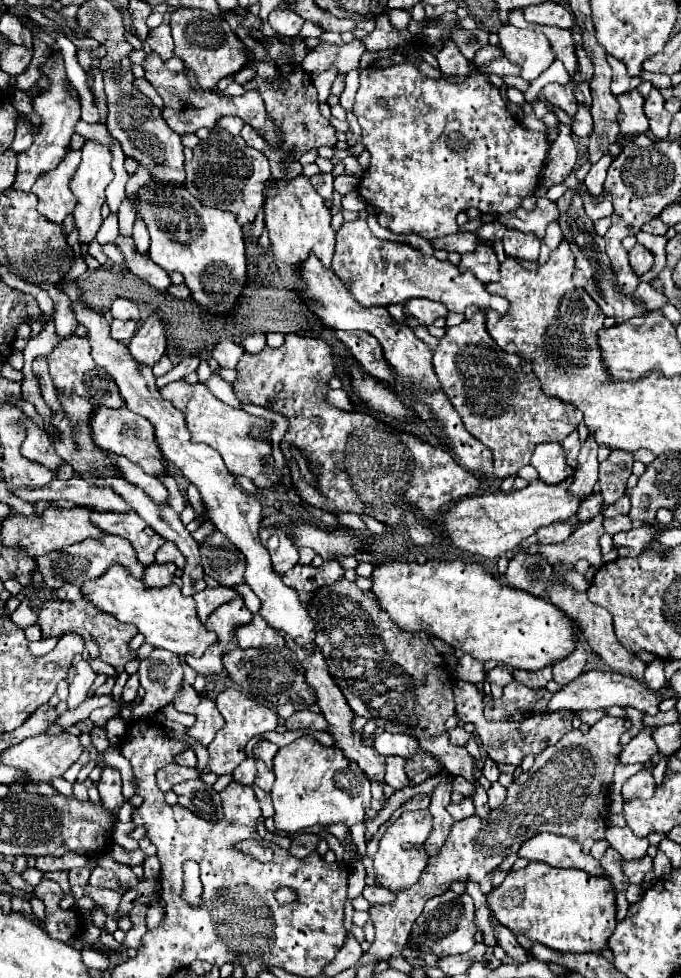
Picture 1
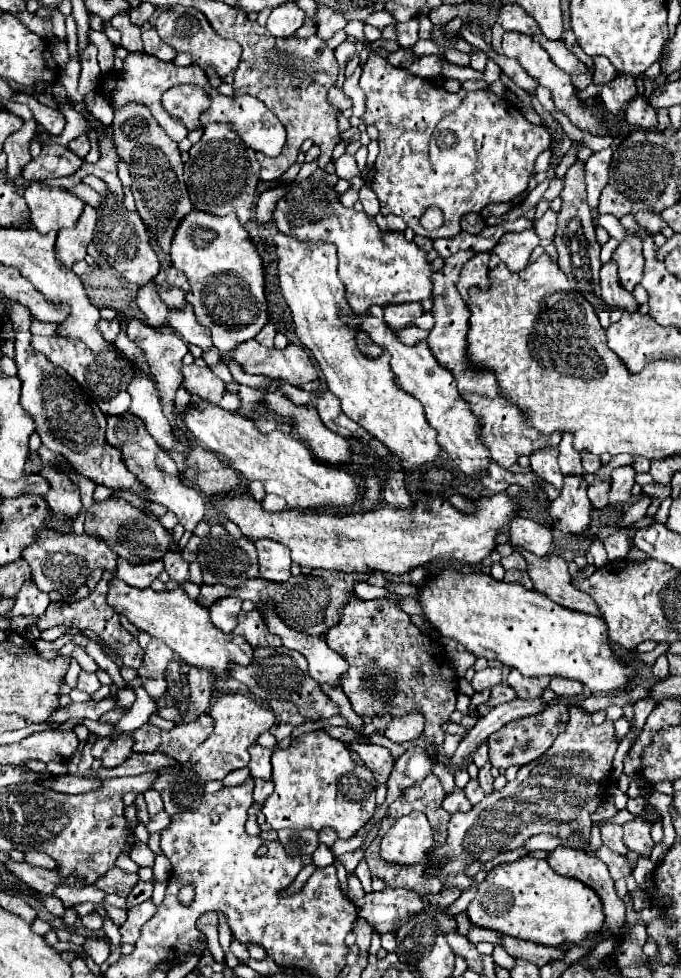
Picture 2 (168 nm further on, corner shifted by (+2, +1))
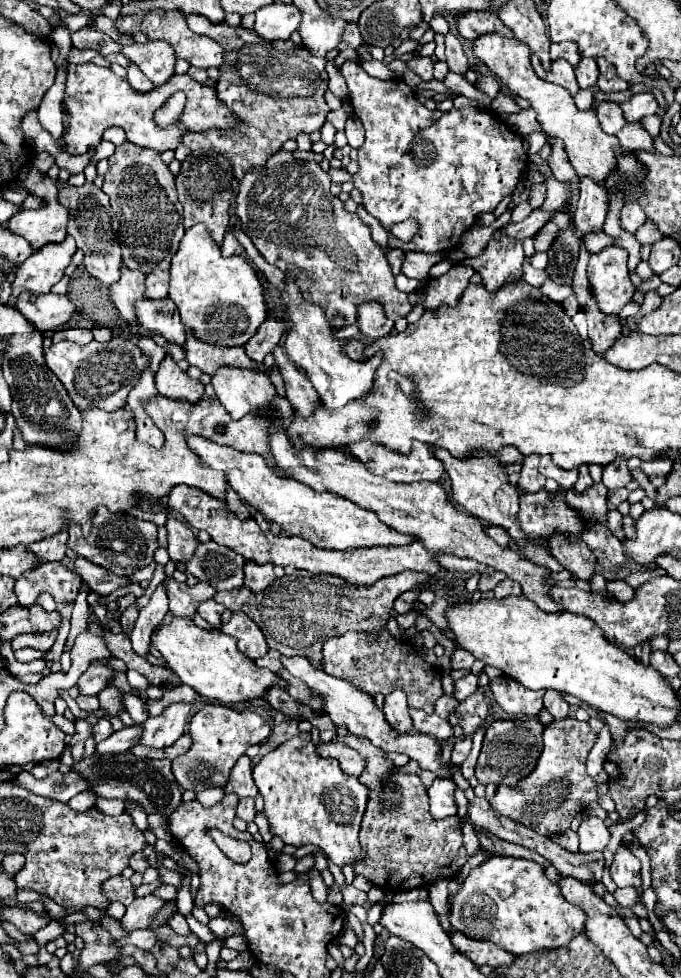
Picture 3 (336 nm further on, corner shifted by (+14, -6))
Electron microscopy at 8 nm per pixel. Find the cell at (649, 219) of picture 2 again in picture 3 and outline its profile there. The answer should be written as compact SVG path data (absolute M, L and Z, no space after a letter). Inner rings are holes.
M625 202L625 206L621 208L621 214L619 214L619 222L621 222L623 230L633 234L645 220L647 220L647 216L637 202Z

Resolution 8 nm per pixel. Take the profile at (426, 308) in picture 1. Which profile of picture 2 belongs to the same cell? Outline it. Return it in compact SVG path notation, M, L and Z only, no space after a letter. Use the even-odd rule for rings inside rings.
M417 301L413 305L385 305L383 309L385 309L385 323L395 331L409 327L417 317L423 315L423 307Z

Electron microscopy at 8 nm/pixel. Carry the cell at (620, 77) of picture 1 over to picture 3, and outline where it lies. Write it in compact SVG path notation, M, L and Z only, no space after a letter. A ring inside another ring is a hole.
M581 58L581 62L579 62L577 68L575 68L575 74L577 74L577 82L579 82L581 88L595 86L597 76L599 76L597 62L595 62L595 60L589 60L589 58Z

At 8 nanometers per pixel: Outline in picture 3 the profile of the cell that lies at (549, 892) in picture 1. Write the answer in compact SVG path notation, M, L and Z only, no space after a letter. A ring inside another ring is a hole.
M493 856L473 868L451 900L451 926L473 940L489 940L511 954L531 954L569 944L585 928L585 912L569 904L537 862Z

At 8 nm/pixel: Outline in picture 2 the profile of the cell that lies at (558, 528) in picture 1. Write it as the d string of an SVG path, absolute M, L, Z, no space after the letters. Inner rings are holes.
M517 517L511 525L509 541L511 541L511 545L523 547L537 557L545 557L545 553L549 551L551 543L553 543L553 533L543 523Z

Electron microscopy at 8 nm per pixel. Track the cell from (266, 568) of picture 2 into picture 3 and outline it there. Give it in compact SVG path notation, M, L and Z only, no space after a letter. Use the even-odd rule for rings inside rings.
M245 562L245 586L251 592L263 592L273 580L275 580L273 564L259 566L255 562Z

